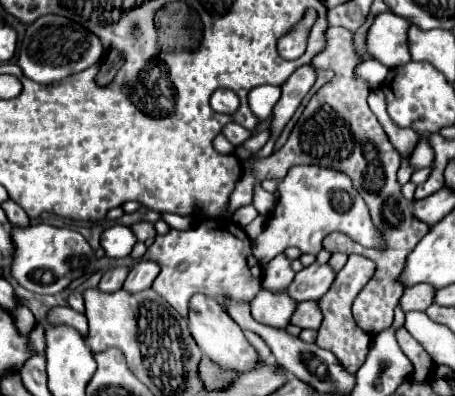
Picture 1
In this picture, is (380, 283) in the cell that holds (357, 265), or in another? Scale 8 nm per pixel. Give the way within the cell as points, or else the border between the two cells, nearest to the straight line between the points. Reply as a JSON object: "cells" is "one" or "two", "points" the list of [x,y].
{"cells":"two","points":[[347,256],[360,254],[376,263],[374,276],[368,281],[368,284],[362,291],[358,293],[352,307],[356,323],[373,336]]}

